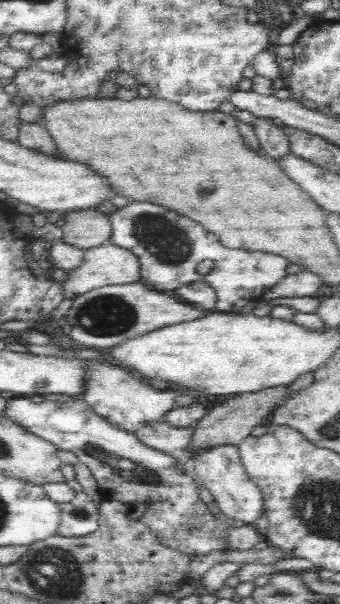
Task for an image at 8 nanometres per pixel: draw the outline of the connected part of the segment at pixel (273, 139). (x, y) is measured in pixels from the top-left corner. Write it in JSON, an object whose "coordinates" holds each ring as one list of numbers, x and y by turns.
{"coordinates":[[257,117,251,126,259,140,261,153,271,158,289,153,289,140,280,124,266,117]]}

